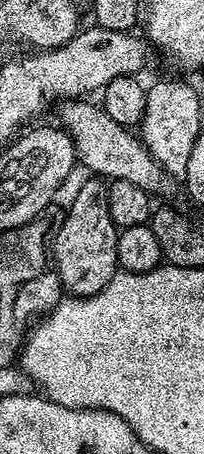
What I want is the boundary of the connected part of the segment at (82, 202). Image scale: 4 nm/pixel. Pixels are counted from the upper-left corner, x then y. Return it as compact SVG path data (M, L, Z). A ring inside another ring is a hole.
M97 176L87 179L75 192L70 211L65 211L62 226L52 238L52 261L56 276L62 281L63 291L76 298L87 298L100 292L120 269L116 252L119 227L112 221L107 183Z

